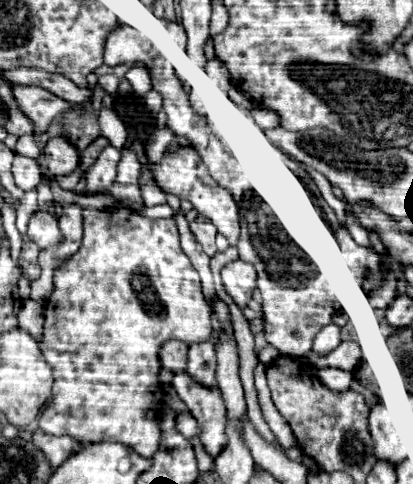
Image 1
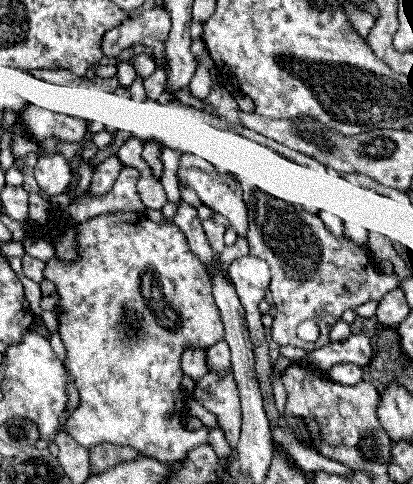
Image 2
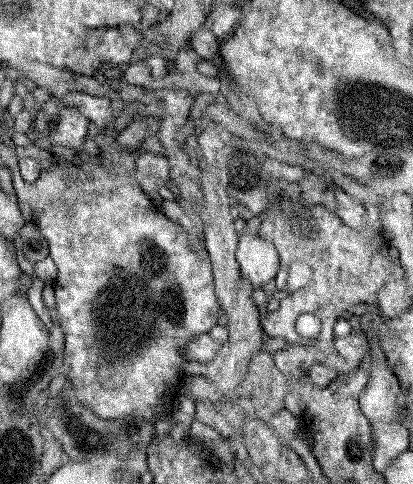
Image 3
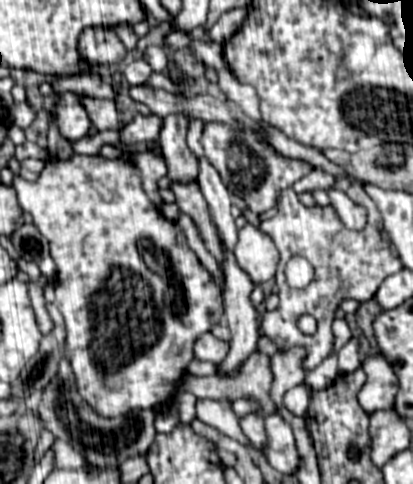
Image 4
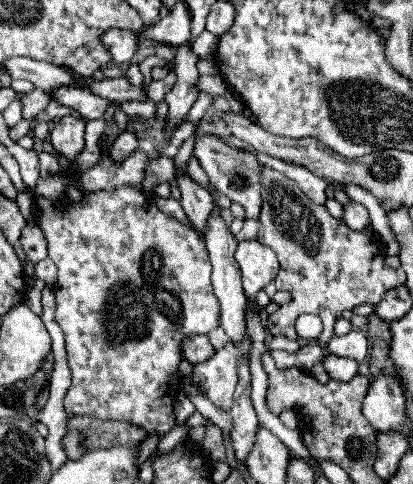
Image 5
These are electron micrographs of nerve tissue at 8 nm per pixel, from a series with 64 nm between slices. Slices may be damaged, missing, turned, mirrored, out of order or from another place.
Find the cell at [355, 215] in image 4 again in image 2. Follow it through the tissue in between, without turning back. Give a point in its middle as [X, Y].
[358, 231]

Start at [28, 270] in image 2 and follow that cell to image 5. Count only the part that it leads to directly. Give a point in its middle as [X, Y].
[34, 241]

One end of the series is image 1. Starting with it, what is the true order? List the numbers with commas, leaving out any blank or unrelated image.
1, 2, 5, 3, 4

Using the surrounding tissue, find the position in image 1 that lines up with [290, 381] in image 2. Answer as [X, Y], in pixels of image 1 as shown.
[276, 380]

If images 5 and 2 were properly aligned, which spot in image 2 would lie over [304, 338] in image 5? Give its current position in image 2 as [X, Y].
[306, 344]

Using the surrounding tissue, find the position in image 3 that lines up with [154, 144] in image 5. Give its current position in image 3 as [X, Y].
[154, 144]

